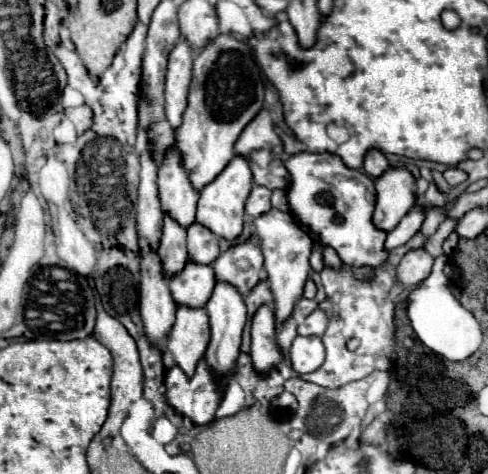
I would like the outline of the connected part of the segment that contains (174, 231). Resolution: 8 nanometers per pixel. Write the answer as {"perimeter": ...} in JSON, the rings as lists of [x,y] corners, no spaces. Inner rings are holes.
{"perimeter":[[[165,216],[165,226],[163,226],[163,236],[159,244],[159,258],[163,264],[163,274],[167,278],[177,276],[183,272],[185,262],[187,262],[187,232],[169,216]]]}

